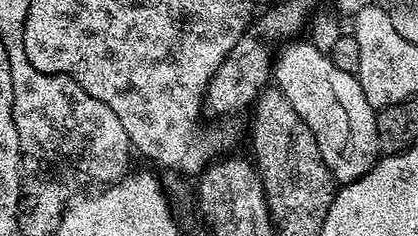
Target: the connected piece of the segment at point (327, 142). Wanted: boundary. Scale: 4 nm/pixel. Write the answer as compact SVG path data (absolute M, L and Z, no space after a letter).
M291 40L273 58L273 82L293 104L297 116L309 124L309 132L317 139L321 158L332 178L343 185L359 179L372 169L380 155L377 140L376 109L369 104L356 75L333 64L328 53L318 51L310 40Z

